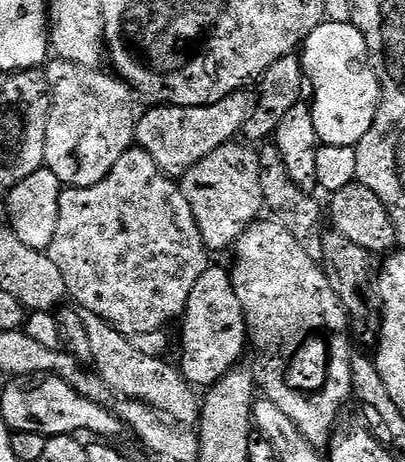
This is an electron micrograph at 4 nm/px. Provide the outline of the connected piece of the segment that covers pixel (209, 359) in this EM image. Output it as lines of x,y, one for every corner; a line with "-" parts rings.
208,266
201,278
197,278
181,317
182,324
183,337
179,344
183,347
183,353
177,359
177,364
187,383
196,389
210,388
244,359
243,351
249,348
247,323
230,271
226,267

